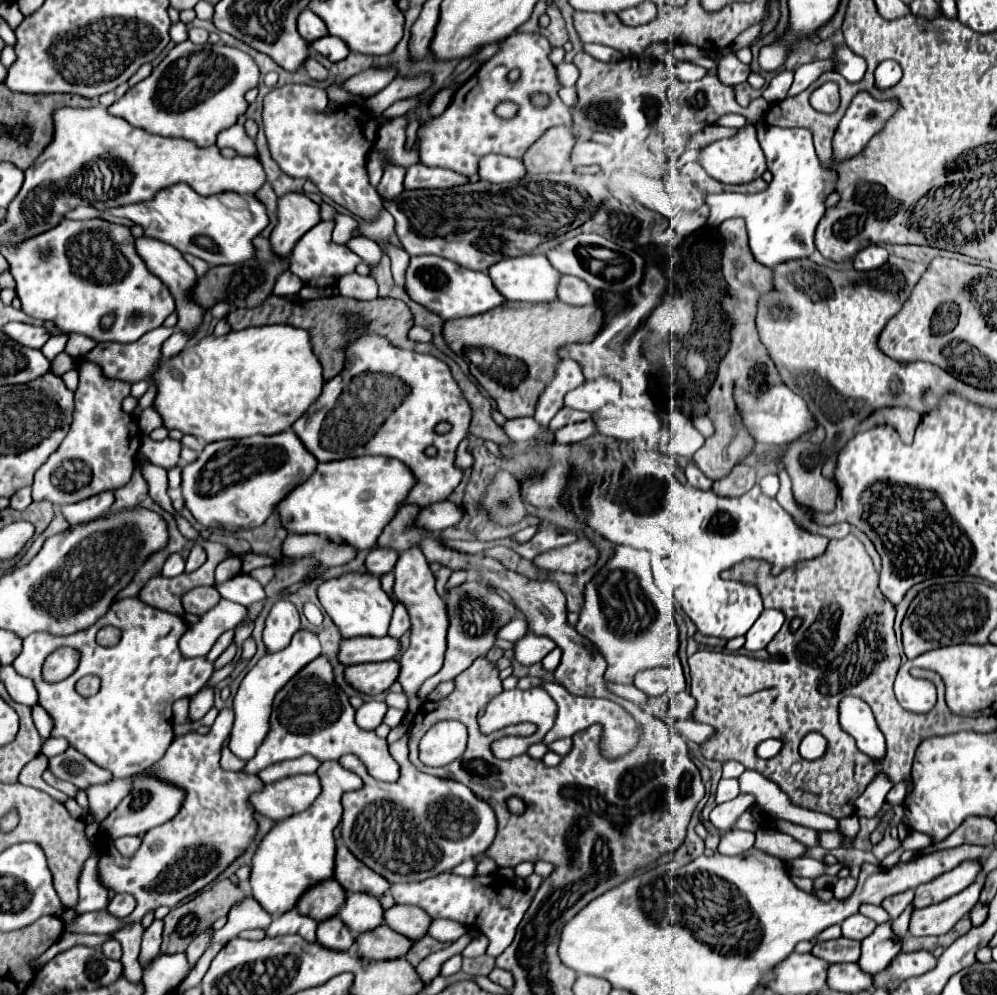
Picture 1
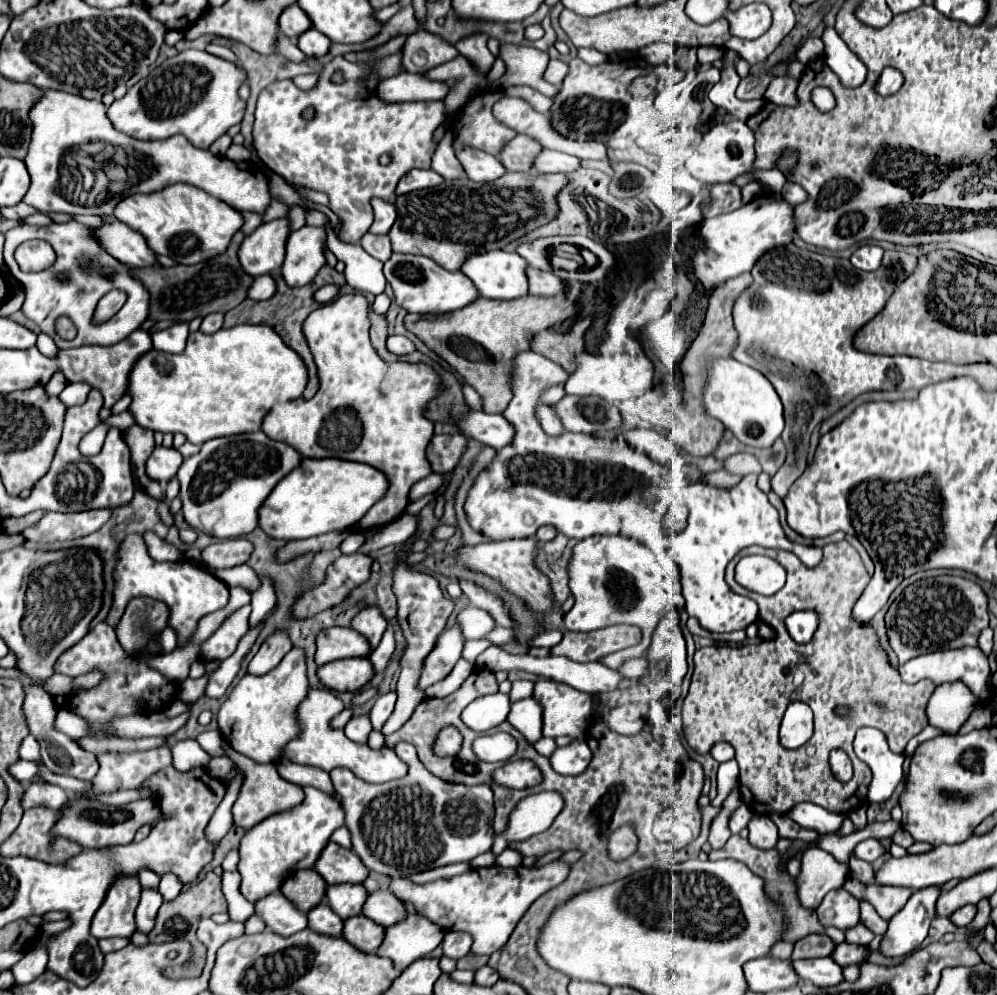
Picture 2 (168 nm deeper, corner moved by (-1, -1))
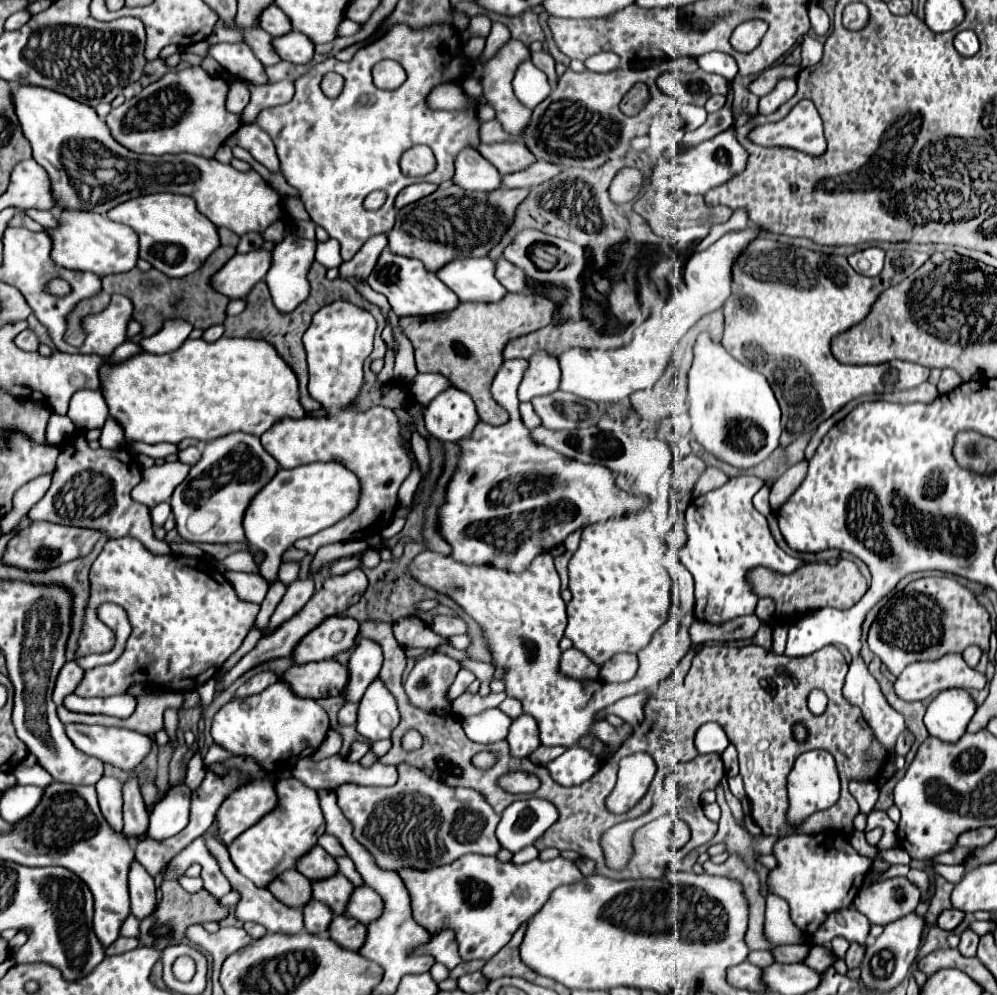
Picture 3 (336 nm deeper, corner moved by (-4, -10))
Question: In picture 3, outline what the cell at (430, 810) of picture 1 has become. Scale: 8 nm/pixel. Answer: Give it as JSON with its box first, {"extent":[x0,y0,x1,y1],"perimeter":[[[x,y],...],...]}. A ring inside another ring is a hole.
{"extent":[335,763,501,871],"perimeter":[[[399,763],[399,781],[391,787],[345,783],[335,793],[343,815],[353,825],[353,837],[373,855],[381,869],[399,871],[411,867],[427,871],[449,865],[467,853],[497,855],[501,849],[495,837],[499,817],[491,819],[491,813],[483,813],[493,811],[493,807],[479,791],[449,787],[409,763]]]}

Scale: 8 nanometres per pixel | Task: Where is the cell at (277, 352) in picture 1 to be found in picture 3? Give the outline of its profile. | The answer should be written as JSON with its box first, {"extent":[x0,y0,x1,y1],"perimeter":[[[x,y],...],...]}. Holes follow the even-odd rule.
{"extent":[103,337,305,443],"perimeter":[[[221,337],[215,343],[203,339],[187,339],[179,351],[167,355],[141,353],[125,363],[103,367],[103,397],[109,405],[109,415],[121,423],[127,441],[141,443],[181,443],[183,439],[213,441],[235,431],[261,435],[277,419],[305,415],[299,401],[299,381],[291,367],[281,359],[275,347],[263,339],[229,339]]]}

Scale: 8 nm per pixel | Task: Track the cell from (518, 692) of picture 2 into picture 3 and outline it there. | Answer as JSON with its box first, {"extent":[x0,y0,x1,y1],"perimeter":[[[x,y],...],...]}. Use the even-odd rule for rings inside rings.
{"extent":[499,697,523,719],"perimeter":[[[507,697],[501,705],[499,705],[501,711],[505,711],[511,719],[517,719],[521,713],[523,713],[523,705],[519,699],[513,699],[513,697]]]}

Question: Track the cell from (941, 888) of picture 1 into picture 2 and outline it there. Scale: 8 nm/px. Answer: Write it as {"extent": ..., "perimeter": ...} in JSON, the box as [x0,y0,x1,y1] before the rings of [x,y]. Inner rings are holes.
{"extent":[878,886,940,958],"perimeter":[[[936,886],[916,890],[906,906],[888,920],[888,930],[878,948],[880,954],[894,958],[914,952],[928,934],[938,896],[940,888]]]}

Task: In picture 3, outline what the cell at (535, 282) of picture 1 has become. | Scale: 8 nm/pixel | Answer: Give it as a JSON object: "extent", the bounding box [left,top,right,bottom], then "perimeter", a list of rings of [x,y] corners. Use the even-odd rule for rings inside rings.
{"extent":[437,257,507,303],"perimeter":[[[489,257],[459,259],[447,263],[437,277],[461,299],[477,303],[497,303],[507,295],[507,289],[495,277],[497,263]]]}

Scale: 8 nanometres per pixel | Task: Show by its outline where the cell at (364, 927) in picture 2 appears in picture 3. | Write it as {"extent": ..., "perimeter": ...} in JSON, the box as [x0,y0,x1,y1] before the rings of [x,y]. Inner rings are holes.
{"extent":[329,915,367,951],"perimeter":[[[335,915],[335,919],[331,921],[331,927],[329,927],[329,935],[341,947],[359,951],[367,939],[367,927],[363,923],[359,923],[357,919]]]}

